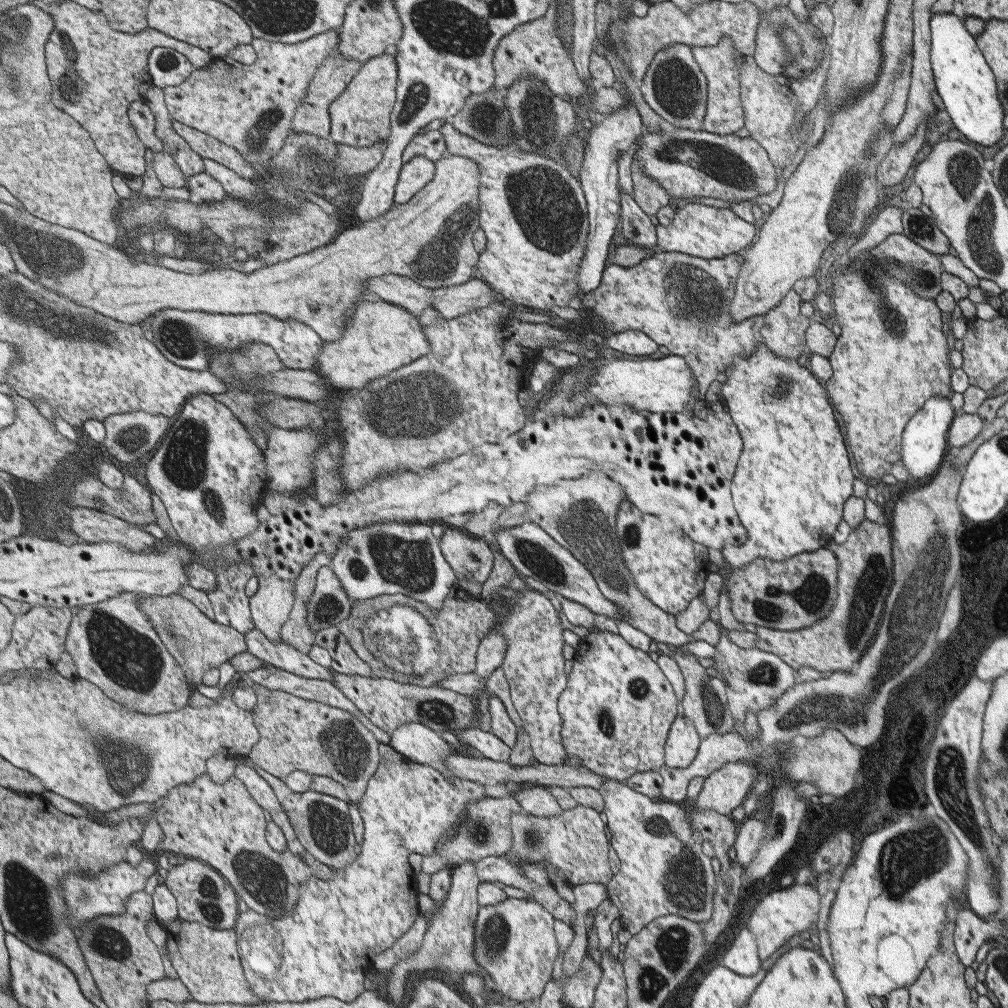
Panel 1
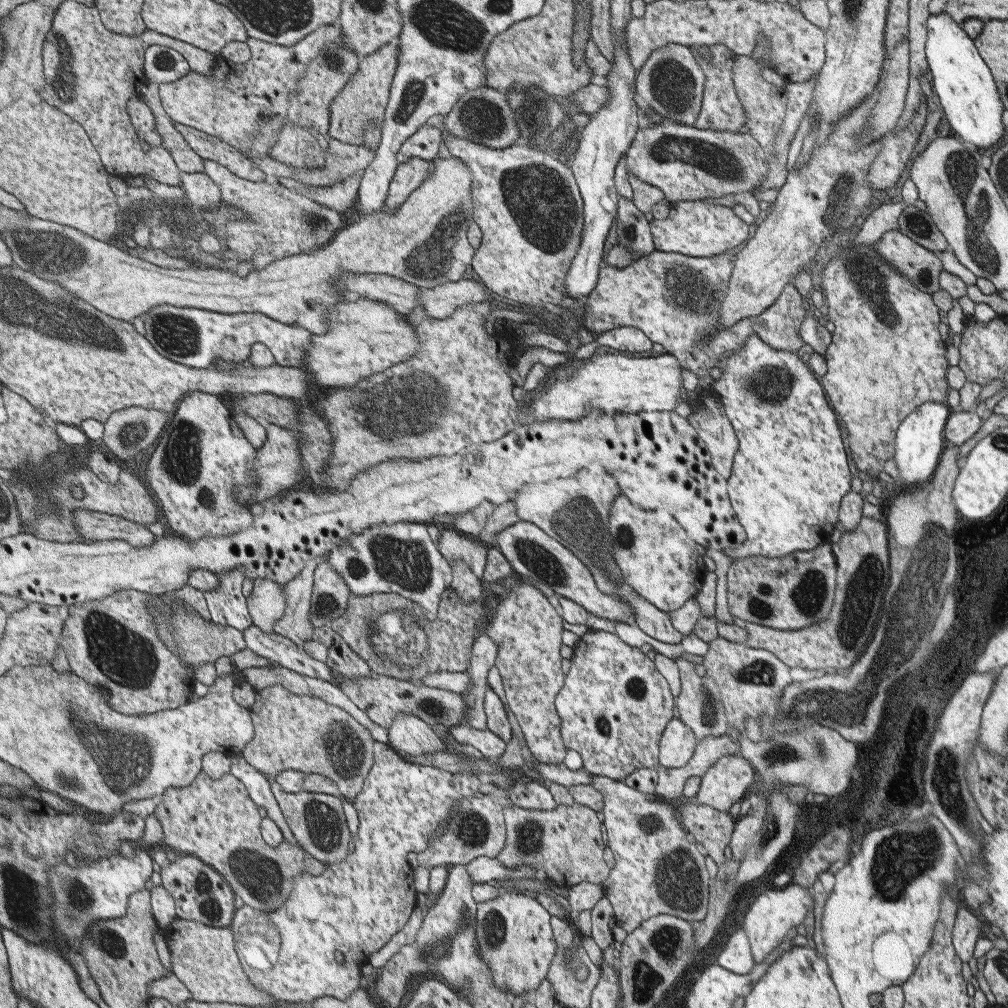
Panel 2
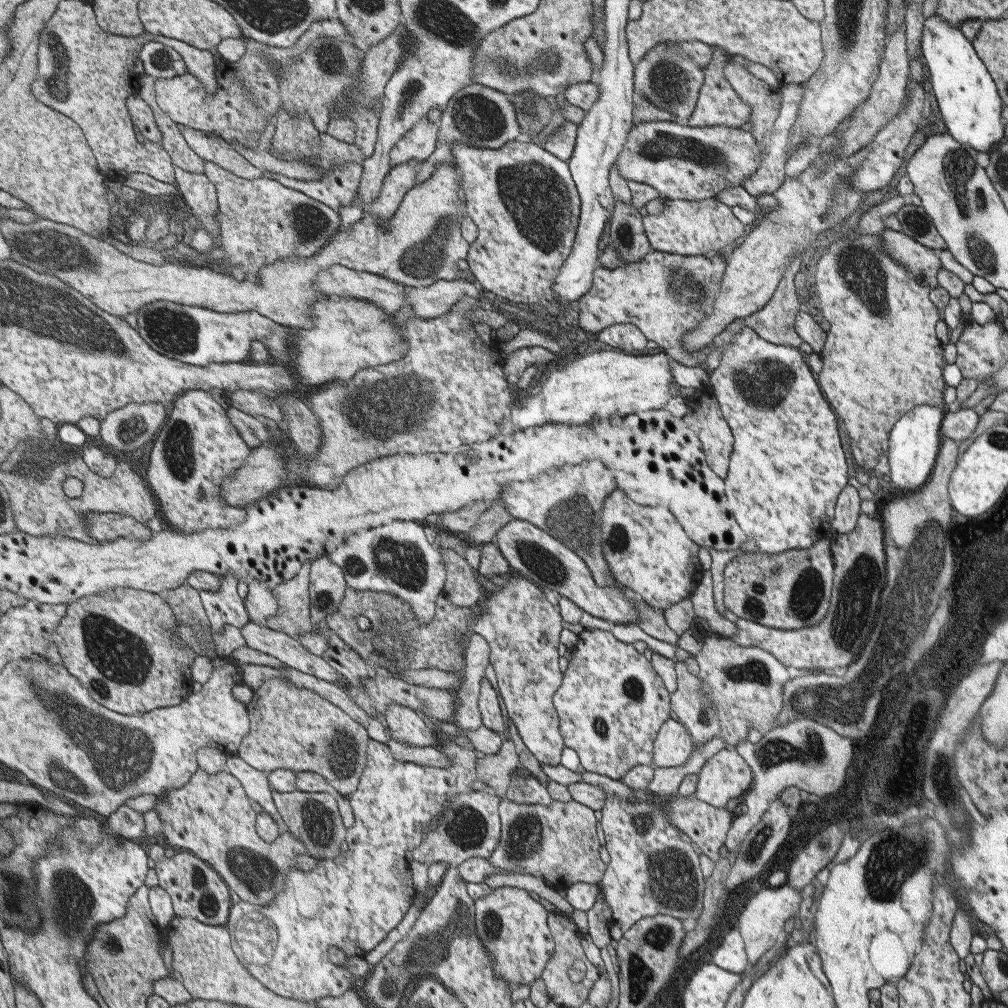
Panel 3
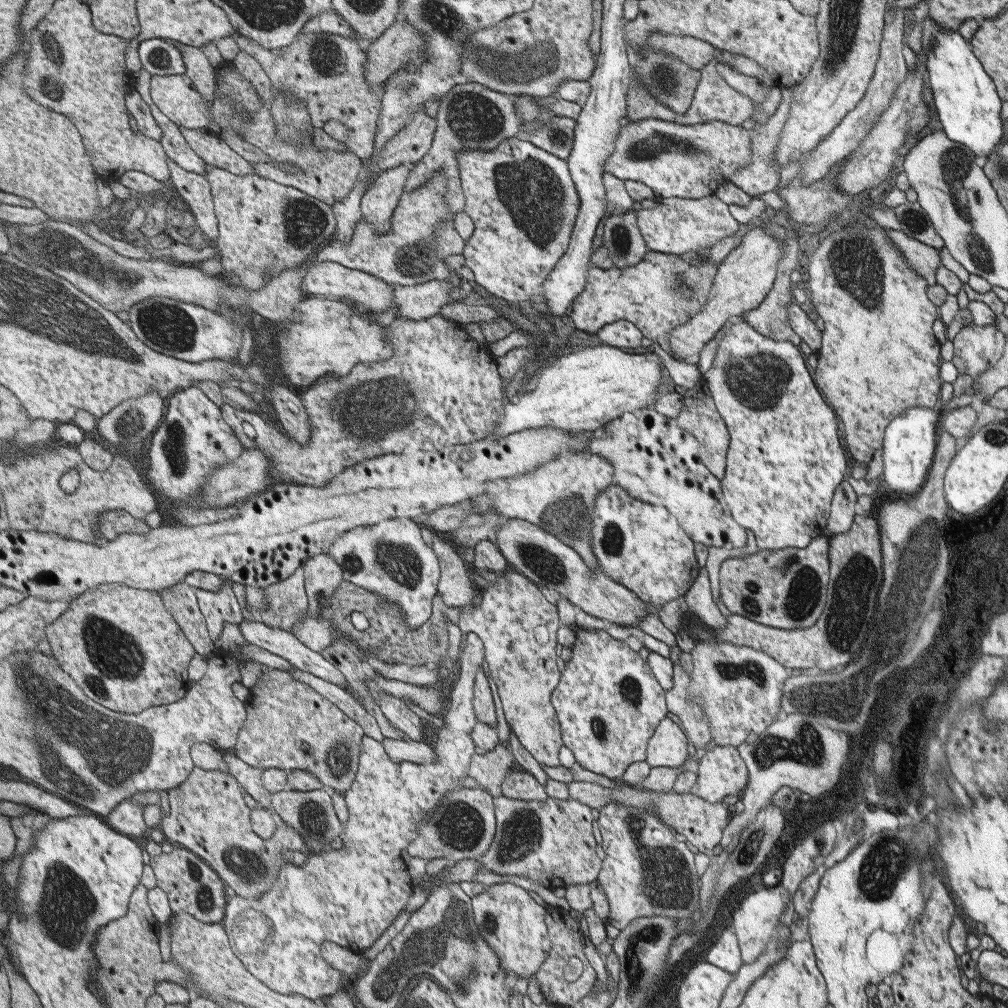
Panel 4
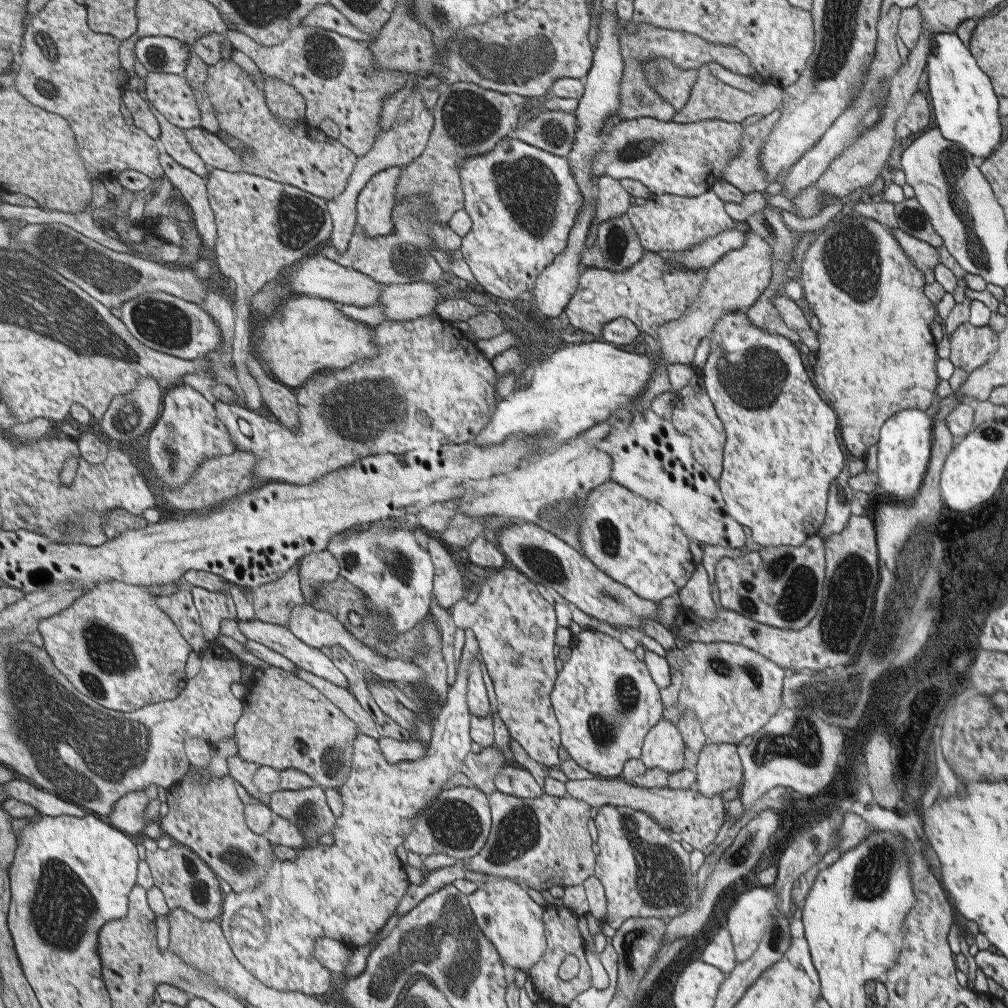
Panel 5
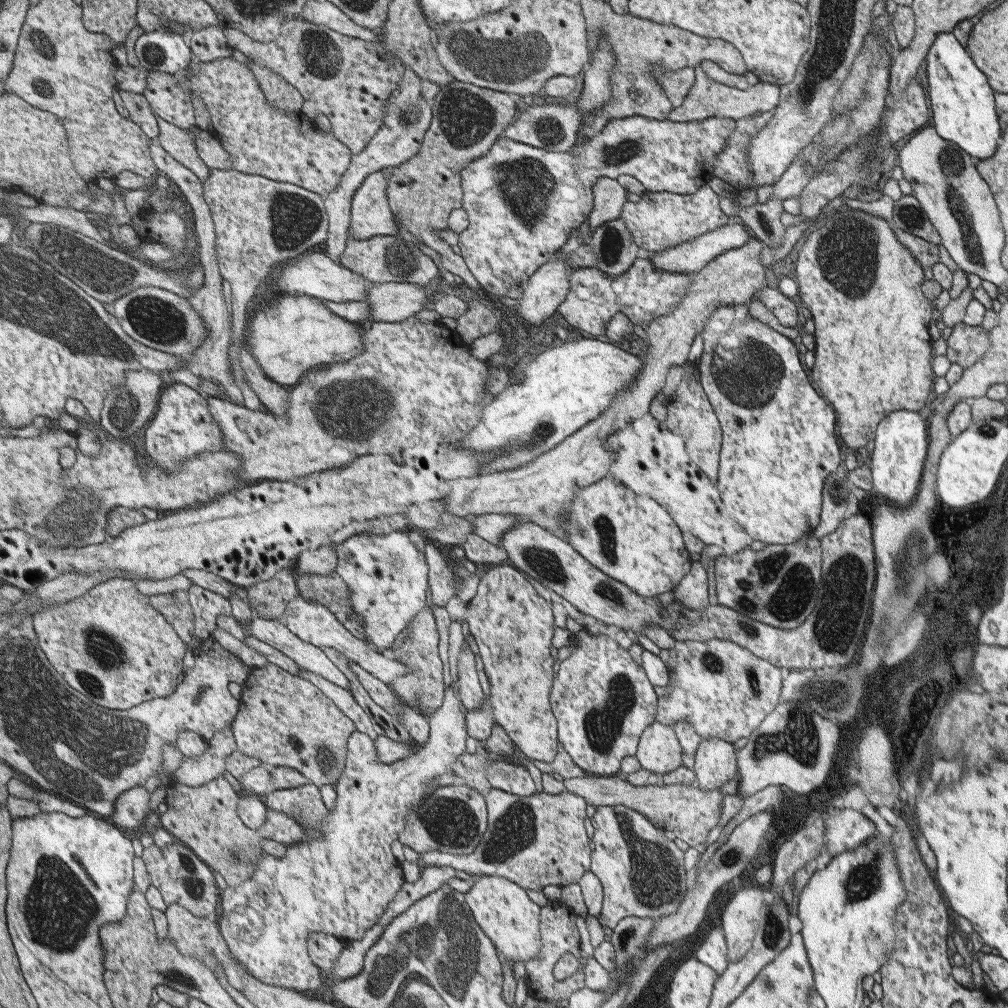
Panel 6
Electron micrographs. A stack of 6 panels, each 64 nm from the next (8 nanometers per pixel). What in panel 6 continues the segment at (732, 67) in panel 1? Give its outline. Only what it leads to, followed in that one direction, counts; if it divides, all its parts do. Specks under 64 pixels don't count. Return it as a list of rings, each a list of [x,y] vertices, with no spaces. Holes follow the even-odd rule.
[[[698,66],[695,68],[694,87],[690,89],[690,92],[686,95],[682,105],[674,107],[674,110],[670,111],[667,119],[670,121],[687,123],[701,121],[710,116],[726,116],[736,120],[752,115],[754,112],[767,113],[768,111],[772,111],[776,108],[776,105],[778,105],[779,100],[780,88],[778,85],[759,81],[754,86],[750,86],[750,88],[744,90],[736,89],[735,87],[722,86],[721,83],[712,82],[701,70],[700,66]]]

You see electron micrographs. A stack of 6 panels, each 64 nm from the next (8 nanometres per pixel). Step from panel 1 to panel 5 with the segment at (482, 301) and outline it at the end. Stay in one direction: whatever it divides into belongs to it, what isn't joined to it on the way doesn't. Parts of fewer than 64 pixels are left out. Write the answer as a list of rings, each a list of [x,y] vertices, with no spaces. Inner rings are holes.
[[[411,282],[382,286],[380,306],[386,321],[414,320],[434,312],[442,295],[434,283]]]

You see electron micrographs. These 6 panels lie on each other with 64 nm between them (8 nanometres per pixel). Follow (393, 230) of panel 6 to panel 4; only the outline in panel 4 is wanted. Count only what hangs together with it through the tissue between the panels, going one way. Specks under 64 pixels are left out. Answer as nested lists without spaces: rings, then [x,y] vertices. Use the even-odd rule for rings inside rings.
[[[404,164],[380,172],[374,183],[362,194],[362,218],[377,233],[391,232],[393,211],[404,197],[404,190],[412,178],[411,169],[414,164]]]

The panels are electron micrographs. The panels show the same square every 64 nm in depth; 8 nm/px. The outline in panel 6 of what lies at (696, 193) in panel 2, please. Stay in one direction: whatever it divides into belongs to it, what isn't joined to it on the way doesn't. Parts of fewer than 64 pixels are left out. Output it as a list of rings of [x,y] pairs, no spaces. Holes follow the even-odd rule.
[[[628,116],[621,119],[611,119],[604,130],[595,134],[580,144],[577,142],[574,147],[566,150],[565,152],[551,152],[549,149],[535,148],[532,145],[523,144],[520,141],[509,140],[508,138],[501,137],[496,141],[490,151],[481,158],[473,160],[466,166],[462,172],[462,188],[464,188],[464,202],[462,203],[463,209],[468,215],[468,227],[464,229],[464,232],[459,234],[458,244],[460,247],[460,254],[464,258],[470,272],[474,275],[474,278],[480,283],[480,289],[482,293],[494,294],[495,296],[507,296],[506,293],[512,288],[520,288],[523,284],[528,283],[528,277],[534,274],[544,262],[548,262],[548,258],[564,244],[566,236],[570,234],[570,231],[566,228],[579,228],[579,225],[587,219],[590,212],[594,208],[593,201],[593,187],[597,184],[597,179],[611,178],[615,179],[620,175],[630,175],[636,180],[639,180],[646,188],[646,191],[650,192],[673,192],[681,195],[689,195],[698,191],[698,188],[702,187],[702,184],[706,183],[714,172],[714,159],[725,148],[726,140],[729,138],[730,133],[736,129],[736,122],[732,118],[726,116],[714,117],[710,116],[707,119],[701,121],[692,121],[682,123],[678,121],[670,121],[667,118],[664,120],[654,120],[645,116]]]

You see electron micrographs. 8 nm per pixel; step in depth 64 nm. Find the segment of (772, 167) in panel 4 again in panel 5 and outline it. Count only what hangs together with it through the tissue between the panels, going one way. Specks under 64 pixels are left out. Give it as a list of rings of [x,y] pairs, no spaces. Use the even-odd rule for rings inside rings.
[[[779,107],[774,112],[761,116],[759,121],[743,127],[739,156],[732,157],[730,163],[722,169],[722,179],[729,181],[732,186],[738,187],[744,193],[762,193],[766,190],[770,180],[760,165],[759,152],[780,115],[782,112]]]

